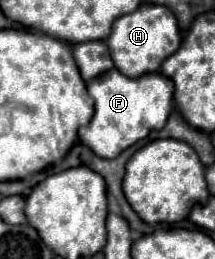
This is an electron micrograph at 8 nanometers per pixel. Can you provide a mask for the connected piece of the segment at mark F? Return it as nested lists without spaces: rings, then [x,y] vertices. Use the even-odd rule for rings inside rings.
[[[109,69],[87,83],[89,95],[95,99],[95,115],[89,125],[79,129],[79,139],[95,155],[113,159],[127,147],[145,139],[151,131],[165,127],[173,105],[173,81],[161,73],[147,73],[137,79],[123,75],[119,69]]]

